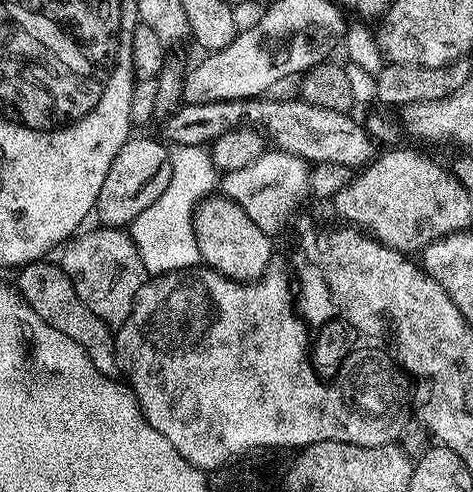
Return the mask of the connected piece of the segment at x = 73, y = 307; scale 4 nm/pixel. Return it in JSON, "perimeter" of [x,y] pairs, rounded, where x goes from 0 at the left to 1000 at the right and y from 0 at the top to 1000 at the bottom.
{"perimeter":[[[91,526],[74,530],[70,539],[53,541],[36,557],[36,561],[40,559],[38,571],[34,569],[38,593],[47,598],[59,624],[68,624],[68,632],[76,632],[76,640],[85,640],[85,648],[93,648],[110,665],[118,665],[118,673],[135,673],[135,681],[144,681],[144,689],[161,689],[161,697],[169,697],[169,705],[178,705],[178,713],[186,722],[186,730],[195,730],[203,754],[247,768],[254,758],[254,736],[245,685],[235,663],[222,661],[211,646],[195,640],[195,632],[186,632],[186,624],[178,624],[169,600],[161,600],[161,583],[152,583],[129,537],[104,539],[101,533],[104,528]]]}

